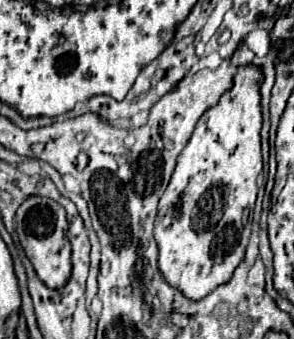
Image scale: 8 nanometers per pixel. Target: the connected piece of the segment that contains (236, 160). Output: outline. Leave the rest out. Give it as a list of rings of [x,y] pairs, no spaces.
[[[245,65],[237,71],[233,87],[199,119],[187,147],[177,157],[177,167],[163,193],[155,221],[155,241],[159,247],[159,271],[161,277],[179,289],[187,299],[199,301],[219,285],[227,283],[245,257],[249,241],[247,227],[253,219],[253,207],[257,199],[257,177],[263,169],[261,161],[261,95],[259,95],[259,69]]]

